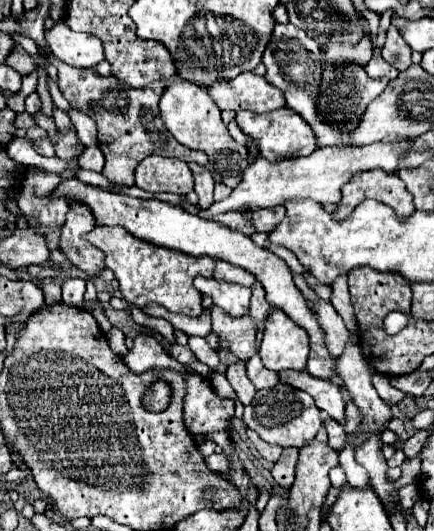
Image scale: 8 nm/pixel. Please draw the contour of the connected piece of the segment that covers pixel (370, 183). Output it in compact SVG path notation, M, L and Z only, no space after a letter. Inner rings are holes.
M369 169L355 175L343 187L343 199L337 203L333 219L343 221L363 199L375 199L393 207L399 219L405 219L415 211L413 197L397 175L389 175L381 169Z

